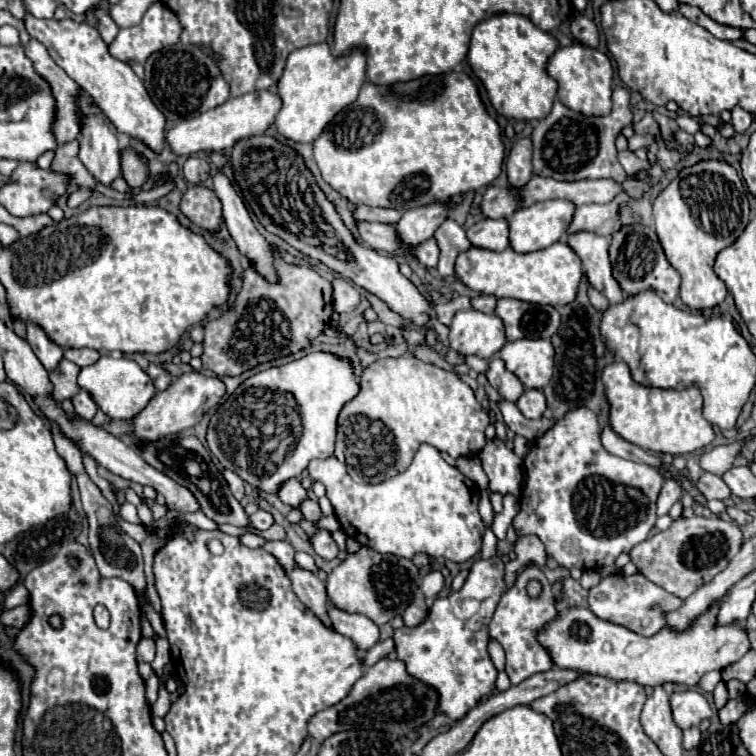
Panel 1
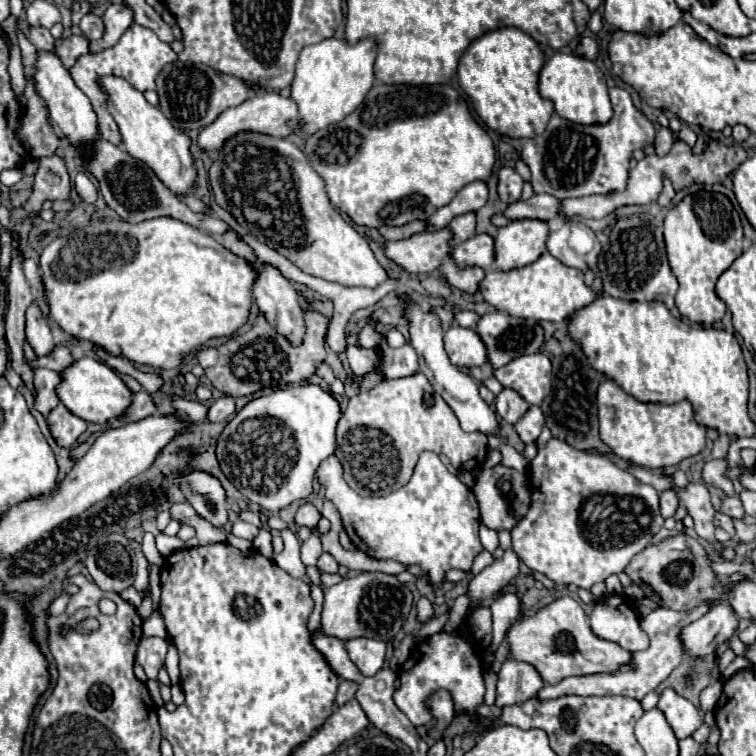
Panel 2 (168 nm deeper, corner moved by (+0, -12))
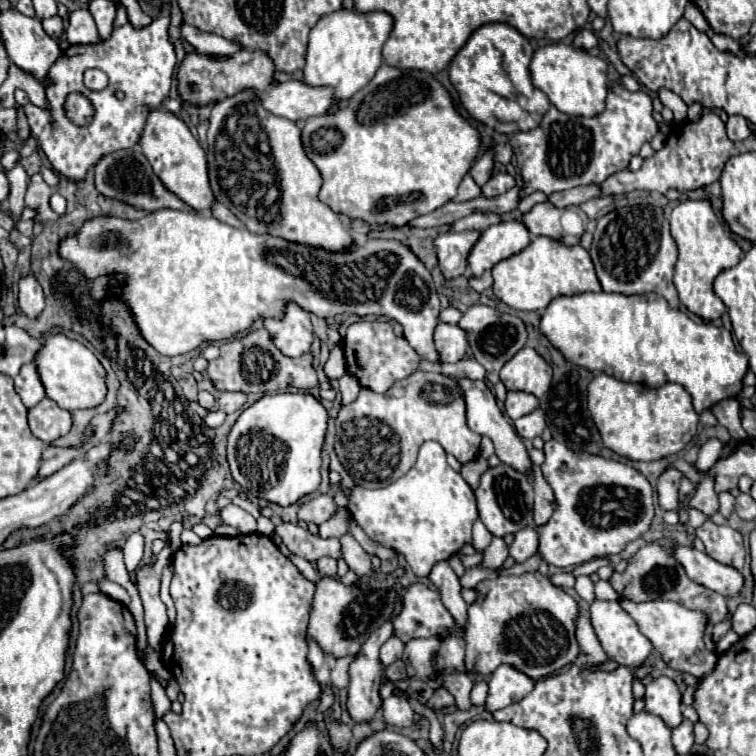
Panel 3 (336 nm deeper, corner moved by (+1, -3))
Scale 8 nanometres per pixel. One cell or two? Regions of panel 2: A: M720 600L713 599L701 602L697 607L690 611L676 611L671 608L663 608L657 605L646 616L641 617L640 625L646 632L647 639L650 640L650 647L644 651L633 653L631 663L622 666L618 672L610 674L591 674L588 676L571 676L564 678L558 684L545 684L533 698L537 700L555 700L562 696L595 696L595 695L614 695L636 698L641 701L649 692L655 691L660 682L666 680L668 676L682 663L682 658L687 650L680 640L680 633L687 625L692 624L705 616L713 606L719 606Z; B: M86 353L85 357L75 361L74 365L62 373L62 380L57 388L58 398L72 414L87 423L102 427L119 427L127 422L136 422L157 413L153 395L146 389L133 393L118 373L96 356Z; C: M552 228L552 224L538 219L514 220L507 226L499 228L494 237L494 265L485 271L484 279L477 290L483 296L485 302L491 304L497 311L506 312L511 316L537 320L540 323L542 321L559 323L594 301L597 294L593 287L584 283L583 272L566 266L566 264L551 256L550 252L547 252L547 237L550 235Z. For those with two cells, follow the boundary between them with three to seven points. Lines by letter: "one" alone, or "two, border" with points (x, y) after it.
A: one
B: two, border (133, 393), (126, 417), (123, 420), (114, 419), (110, 425)
C: two, border (546, 252), (544, 251), (535, 260), (521, 267), (506, 270), (492, 267)

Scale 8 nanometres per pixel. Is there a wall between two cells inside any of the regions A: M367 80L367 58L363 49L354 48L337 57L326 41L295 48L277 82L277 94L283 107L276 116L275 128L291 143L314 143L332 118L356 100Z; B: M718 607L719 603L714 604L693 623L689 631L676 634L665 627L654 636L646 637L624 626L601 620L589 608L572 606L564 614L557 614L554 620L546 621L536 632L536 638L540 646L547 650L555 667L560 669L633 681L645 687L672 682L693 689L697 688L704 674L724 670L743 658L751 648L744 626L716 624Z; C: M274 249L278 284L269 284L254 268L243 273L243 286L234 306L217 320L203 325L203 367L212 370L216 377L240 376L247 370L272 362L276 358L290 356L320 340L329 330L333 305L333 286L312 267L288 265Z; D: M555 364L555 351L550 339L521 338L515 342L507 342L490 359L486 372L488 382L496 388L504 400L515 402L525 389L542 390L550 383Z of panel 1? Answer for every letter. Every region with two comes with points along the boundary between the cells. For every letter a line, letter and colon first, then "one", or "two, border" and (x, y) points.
A: one
B: one
C: one
D: two, border (498, 354), (502, 363), (518, 378), (525, 388)

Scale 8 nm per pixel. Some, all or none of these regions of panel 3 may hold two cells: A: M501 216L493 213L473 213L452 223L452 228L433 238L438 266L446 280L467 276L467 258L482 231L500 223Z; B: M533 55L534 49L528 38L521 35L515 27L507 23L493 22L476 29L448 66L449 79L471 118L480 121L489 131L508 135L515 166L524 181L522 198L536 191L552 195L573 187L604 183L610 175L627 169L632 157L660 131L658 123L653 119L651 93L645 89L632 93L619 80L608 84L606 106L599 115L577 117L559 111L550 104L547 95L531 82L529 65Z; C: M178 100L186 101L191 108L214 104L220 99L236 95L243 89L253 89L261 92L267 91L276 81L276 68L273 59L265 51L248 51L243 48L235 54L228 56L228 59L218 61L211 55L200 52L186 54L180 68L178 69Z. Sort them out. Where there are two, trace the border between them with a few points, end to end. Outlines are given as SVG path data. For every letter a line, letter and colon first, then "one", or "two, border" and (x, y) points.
A: two, border (451, 229), (458, 231), (474, 229), (480, 232)
B: two, border (551, 105), (536, 126), (529, 130), (519, 130), (508, 136)
C: one

